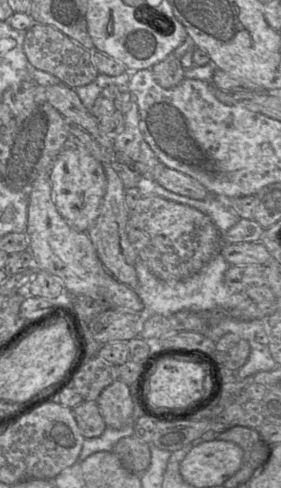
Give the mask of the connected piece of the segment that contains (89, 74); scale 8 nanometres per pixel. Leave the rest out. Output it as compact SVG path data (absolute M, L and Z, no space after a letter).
M36 23L27 30L23 50L31 66L55 76L71 88L88 85L100 74L91 62L91 50L77 44L50 25Z

